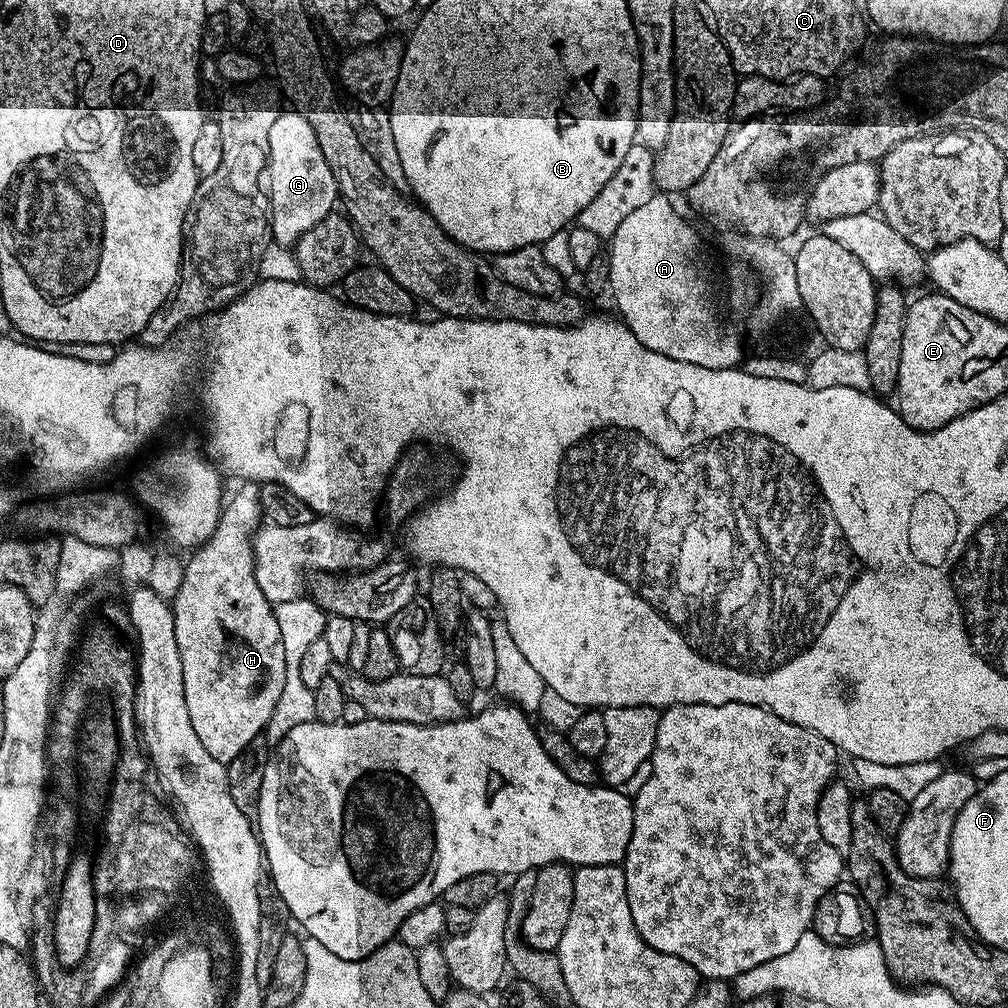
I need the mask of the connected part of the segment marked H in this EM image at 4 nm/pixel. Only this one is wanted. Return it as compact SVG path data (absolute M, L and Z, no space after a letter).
M244 482L236 493L227 497L226 503L220 509L220 521L210 534L205 544L200 545L187 557L184 565L184 581L178 588L177 596L172 599L172 617L174 618L174 638L178 638L178 654L182 658L182 686L186 694L186 710L190 710L190 726L194 726L194 734L206 746L206 754L218 762L228 765L238 754L242 754L257 739L256 736L265 731L270 722L270 714L274 714L274 706L278 706L278 698L282 694L282 685L286 682L286 650L280 641L278 630L278 618L274 611L274 605L262 594L256 577L254 566L254 554L252 553L252 537L256 535L257 528L262 524L262 513L260 511L260 484L256 482Z

